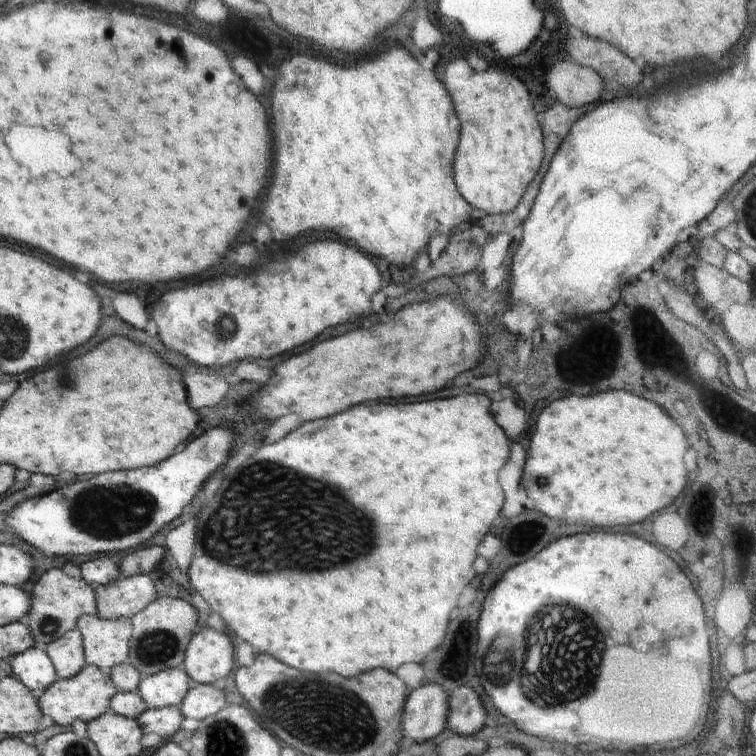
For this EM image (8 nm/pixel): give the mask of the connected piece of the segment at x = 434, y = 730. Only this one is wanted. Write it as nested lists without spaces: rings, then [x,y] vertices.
[[[439,684],[412,689],[402,712],[403,742],[426,742],[446,728],[449,695]]]

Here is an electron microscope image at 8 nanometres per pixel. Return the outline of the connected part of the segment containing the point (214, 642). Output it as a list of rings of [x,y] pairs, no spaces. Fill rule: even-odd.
[[[205,627],[190,639],[184,669],[194,683],[221,685],[234,668],[233,656],[233,637]]]

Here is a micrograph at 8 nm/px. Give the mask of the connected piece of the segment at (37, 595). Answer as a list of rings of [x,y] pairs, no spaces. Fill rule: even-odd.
[[[50,568],[44,572],[34,585],[30,595],[30,610],[24,620],[34,642],[48,644],[61,637],[65,632],[77,628],[77,622],[83,615],[96,615],[96,594],[94,586],[84,582],[81,578],[66,576],[58,568]]]

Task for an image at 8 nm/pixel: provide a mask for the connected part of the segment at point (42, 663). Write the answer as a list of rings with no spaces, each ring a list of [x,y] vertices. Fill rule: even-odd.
[[[29,648],[10,659],[12,675],[22,681],[36,698],[57,679],[56,671],[46,651]]]

